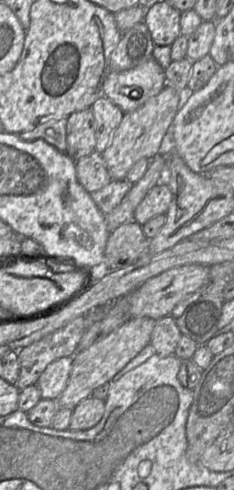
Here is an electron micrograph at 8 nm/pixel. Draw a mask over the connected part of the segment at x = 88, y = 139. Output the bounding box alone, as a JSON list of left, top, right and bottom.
[66,108,96,161]

